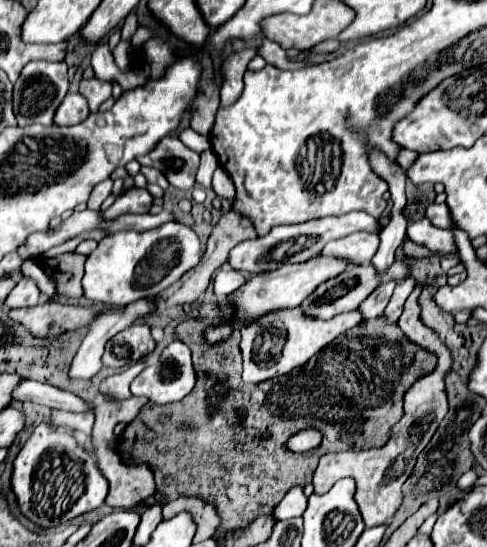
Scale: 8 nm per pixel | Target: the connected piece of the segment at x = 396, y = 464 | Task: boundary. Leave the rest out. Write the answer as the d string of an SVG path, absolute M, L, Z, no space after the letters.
M417 284L415 290L411 292L411 296L407 298L405 310L403 310L397 324L405 332L405 336L409 336L409 340L413 340L415 344L421 344L423 348L429 348L429 352L433 352L439 358L437 370L431 372L429 376L423 376L421 380L417 380L409 388L409 392L405 394L407 414L393 426L391 438L383 448L371 448L371 450L363 450L363 452L331 452L331 454L325 454L325 456L321 456L319 466L315 470L315 476L313 476L314 492L317 494L324 494L341 478L353 478L355 484L357 484L355 502L357 502L357 508L359 508L367 528L385 524L395 516L395 512L401 506L401 486L403 486L403 482L411 476L411 472L415 468L415 462L417 462L417 456L429 444L429 440L433 438L437 426L441 424L441 420L447 414L445 376L451 370L451 352L439 340L437 332L427 328L421 322L421 306L417 302L421 290L423 290L423 284Z

